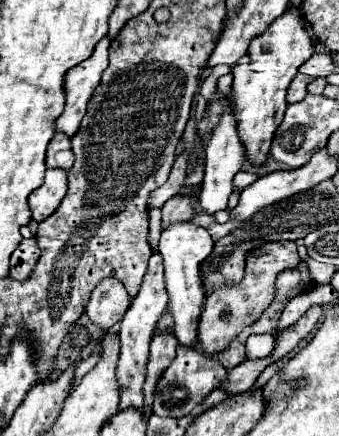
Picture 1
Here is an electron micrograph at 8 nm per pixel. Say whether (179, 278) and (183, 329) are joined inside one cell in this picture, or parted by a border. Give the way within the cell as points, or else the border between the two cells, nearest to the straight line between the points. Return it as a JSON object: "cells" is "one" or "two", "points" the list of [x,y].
{"cells":"one","points":[[186,304]]}

